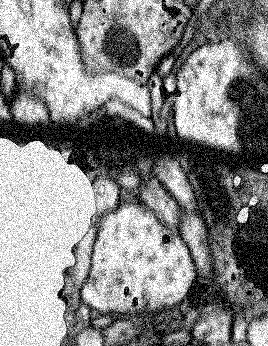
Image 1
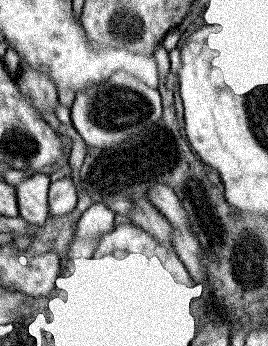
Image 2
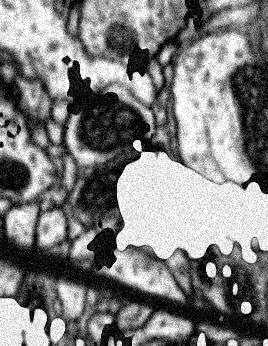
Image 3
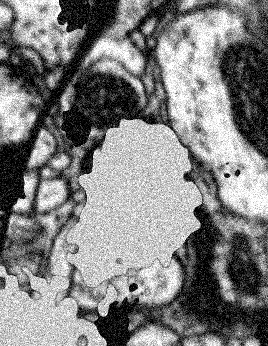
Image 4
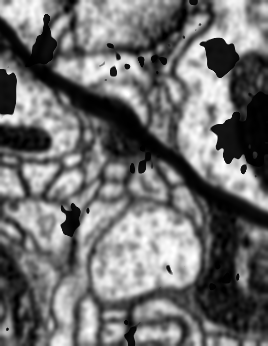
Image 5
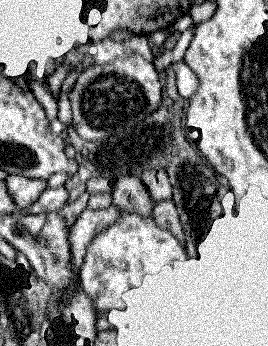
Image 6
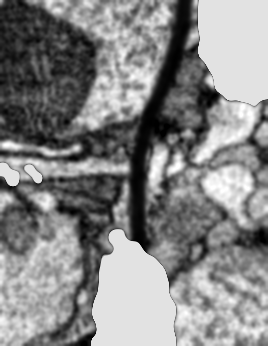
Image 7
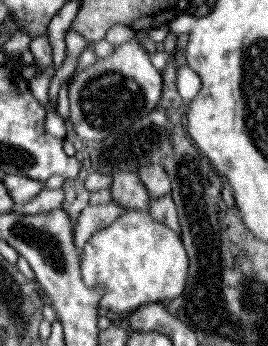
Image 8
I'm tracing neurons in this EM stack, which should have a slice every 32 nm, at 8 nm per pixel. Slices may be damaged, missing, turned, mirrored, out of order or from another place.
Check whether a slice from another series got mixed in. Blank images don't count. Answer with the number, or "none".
7

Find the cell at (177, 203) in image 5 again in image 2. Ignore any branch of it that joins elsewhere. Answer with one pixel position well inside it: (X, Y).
(186, 246)

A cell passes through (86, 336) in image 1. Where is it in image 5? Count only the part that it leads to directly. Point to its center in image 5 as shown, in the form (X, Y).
(112, 334)

